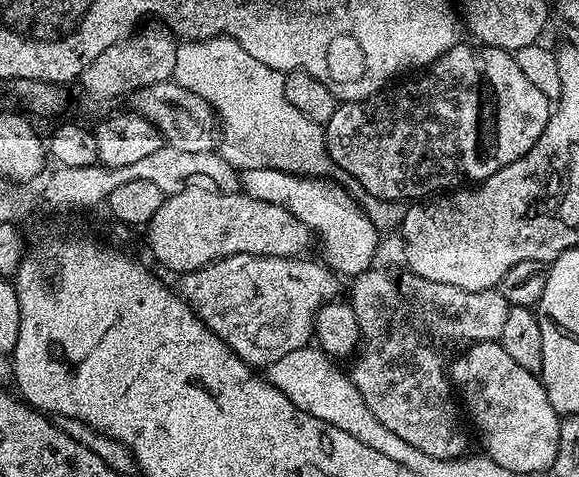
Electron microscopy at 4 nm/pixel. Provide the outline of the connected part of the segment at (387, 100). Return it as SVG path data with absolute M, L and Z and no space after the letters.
M460 44L449 53L443 54L430 66L422 71L420 78L415 78L412 82L400 81L400 86L392 85L384 88L371 98L366 98L364 102L339 102L331 119L325 123L325 137L327 139L327 151L329 156L339 165L340 171L344 175L356 178L358 189L367 190L373 196L384 198L390 202L410 203L412 200L423 200L428 196L438 195L440 192L451 192L464 184L478 184L485 181L489 176L501 172L513 160L525 156L529 148L541 136L545 124L551 119L553 109L552 99L545 96L545 92L540 92L537 87L525 76L525 72L517 64L514 53L502 50L496 46L485 46L482 44Z

